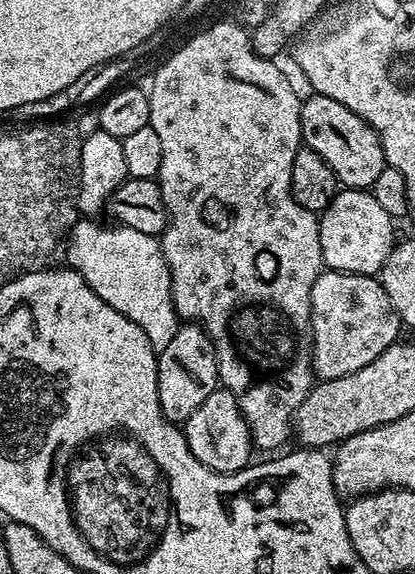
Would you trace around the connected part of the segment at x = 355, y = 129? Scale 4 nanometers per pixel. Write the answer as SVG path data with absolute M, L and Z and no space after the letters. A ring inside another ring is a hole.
M319 93L310 95L310 98L307 96L302 102L302 143L305 148L316 151L348 189L369 190L380 171L388 168L382 144L373 127L356 111L344 107L344 103L336 103L336 99Z

